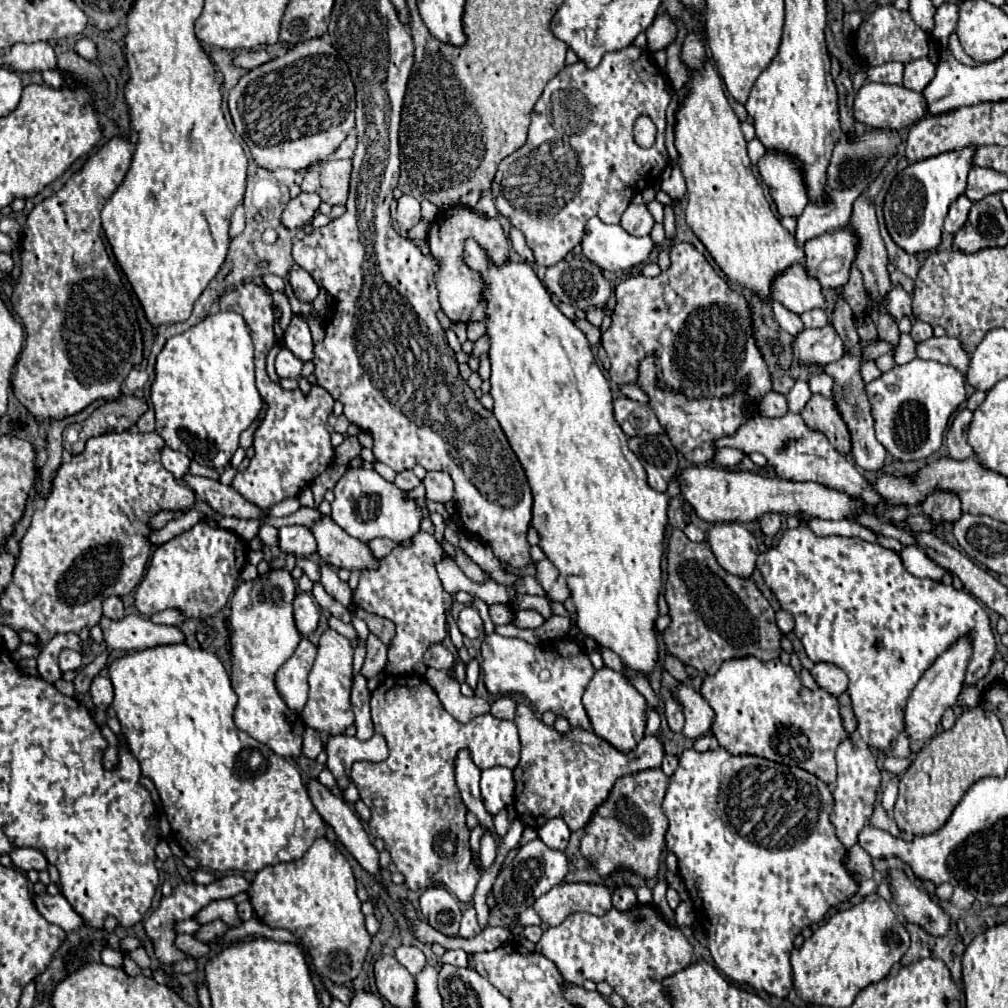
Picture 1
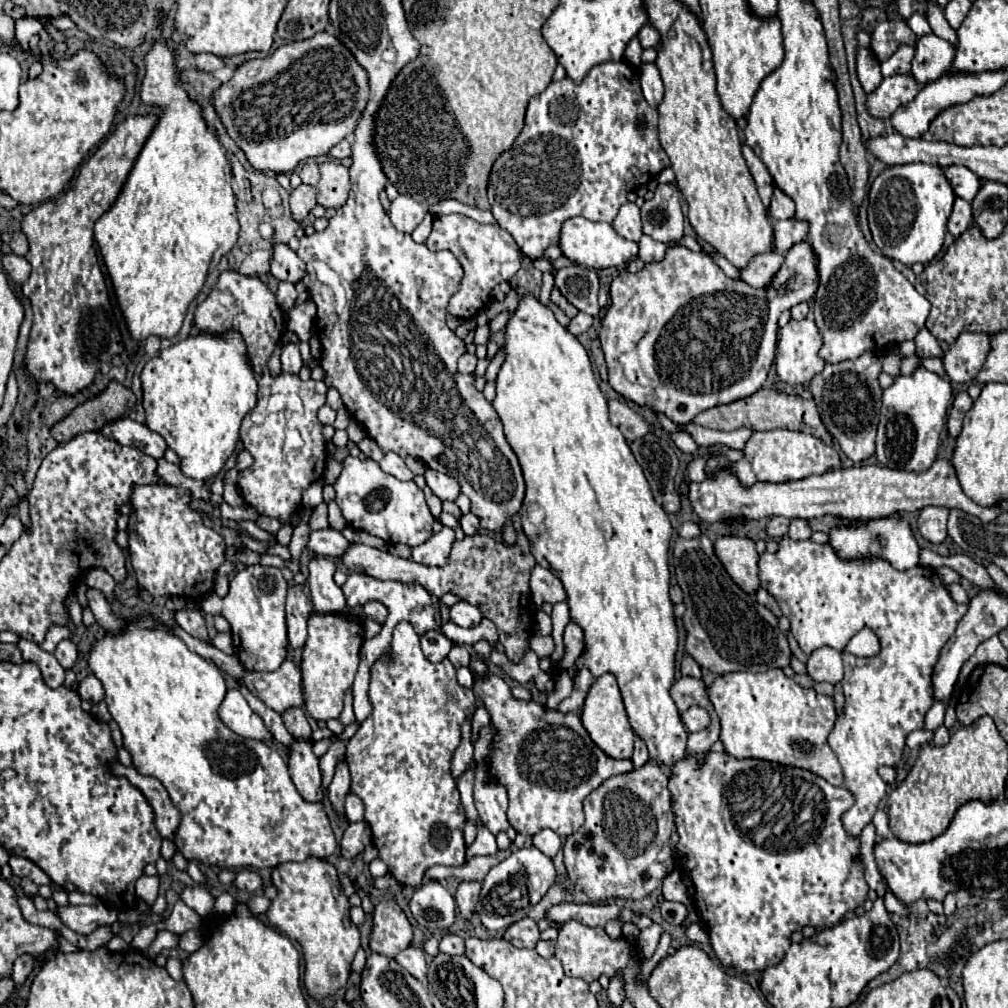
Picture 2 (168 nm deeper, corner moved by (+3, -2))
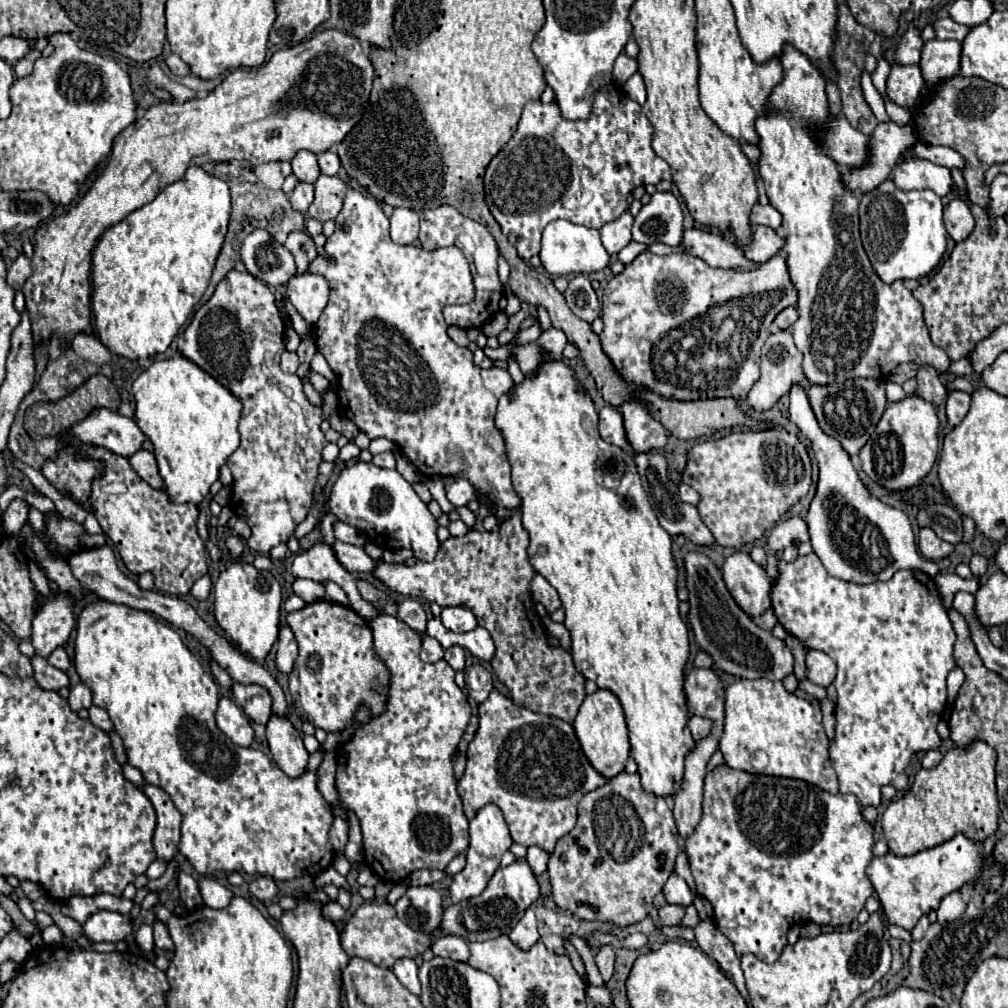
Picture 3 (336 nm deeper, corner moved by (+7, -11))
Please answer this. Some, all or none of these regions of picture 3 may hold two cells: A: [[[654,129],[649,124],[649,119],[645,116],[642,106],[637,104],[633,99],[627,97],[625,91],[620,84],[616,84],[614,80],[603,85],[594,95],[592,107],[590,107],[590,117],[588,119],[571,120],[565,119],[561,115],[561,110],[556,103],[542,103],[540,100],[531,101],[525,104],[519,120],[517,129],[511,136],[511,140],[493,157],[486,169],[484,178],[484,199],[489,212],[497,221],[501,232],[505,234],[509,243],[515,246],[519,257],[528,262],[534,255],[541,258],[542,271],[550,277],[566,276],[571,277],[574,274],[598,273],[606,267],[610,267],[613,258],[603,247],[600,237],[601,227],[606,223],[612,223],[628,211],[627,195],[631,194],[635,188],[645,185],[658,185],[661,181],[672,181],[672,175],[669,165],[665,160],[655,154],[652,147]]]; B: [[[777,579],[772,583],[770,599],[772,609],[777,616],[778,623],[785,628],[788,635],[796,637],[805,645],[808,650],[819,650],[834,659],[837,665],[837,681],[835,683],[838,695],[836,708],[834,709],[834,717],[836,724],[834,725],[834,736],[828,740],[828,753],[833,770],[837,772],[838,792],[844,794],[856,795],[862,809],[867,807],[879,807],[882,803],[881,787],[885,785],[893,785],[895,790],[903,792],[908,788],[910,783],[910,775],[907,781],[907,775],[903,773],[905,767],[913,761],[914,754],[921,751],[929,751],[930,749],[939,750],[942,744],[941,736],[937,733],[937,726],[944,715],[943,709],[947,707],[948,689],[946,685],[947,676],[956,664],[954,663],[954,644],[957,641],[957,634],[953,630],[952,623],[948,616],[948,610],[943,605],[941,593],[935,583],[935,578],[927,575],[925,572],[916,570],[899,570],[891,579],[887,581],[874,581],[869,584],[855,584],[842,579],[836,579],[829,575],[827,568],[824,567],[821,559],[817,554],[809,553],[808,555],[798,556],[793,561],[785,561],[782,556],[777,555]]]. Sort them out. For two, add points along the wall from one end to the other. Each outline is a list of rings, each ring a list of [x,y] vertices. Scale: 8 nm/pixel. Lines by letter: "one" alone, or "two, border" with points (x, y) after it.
A: two, border (599, 230), (557, 218), (542, 230), (538, 254)
B: one

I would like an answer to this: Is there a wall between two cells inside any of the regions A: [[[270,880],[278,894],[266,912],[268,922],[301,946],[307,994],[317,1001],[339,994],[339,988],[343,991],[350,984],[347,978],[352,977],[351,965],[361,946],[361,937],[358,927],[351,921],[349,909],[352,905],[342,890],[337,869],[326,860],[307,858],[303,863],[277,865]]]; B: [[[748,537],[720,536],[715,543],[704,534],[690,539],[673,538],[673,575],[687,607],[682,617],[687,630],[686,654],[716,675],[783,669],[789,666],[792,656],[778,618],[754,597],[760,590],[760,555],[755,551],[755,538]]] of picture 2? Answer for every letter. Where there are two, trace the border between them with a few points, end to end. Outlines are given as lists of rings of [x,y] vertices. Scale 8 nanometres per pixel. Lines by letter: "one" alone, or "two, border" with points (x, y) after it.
A: one
B: two, border (714, 543), (714, 553), (724, 567), (724, 570), (742, 589), (753, 595)

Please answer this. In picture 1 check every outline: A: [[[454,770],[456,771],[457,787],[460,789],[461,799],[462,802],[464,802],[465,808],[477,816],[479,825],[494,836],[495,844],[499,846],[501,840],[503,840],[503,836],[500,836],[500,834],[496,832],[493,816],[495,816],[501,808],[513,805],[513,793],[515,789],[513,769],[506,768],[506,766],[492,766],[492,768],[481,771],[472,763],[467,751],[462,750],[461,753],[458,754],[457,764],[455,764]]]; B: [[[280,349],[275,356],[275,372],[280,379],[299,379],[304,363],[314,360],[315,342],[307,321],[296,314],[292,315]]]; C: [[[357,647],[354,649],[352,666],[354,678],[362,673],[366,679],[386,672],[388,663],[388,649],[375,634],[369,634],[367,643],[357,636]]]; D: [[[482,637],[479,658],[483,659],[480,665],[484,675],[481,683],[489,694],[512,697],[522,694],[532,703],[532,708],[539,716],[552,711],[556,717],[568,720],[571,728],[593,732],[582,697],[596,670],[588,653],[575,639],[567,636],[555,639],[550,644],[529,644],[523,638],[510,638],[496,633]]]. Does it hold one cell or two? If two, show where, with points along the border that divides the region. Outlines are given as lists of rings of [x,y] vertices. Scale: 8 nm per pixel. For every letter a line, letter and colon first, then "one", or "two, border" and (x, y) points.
A: two, border (481, 771), (478, 783), (480, 799), (492, 817)
B: two, border (281, 346), (289, 349), (303, 363)
C: two, border (366, 643), (365, 659), (360, 669), (361, 672)
D: one

